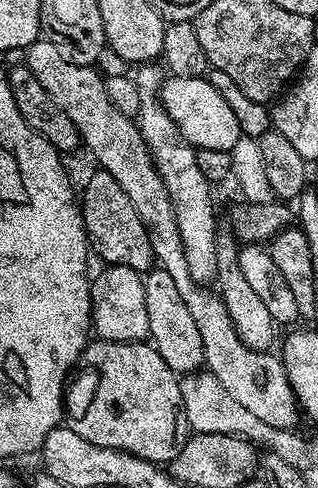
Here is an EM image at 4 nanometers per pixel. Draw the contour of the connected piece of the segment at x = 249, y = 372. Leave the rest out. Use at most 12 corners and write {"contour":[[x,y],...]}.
{"contour":[[37,39],[26,64],[118,179],[202,334],[207,372],[262,423],[296,429],[286,367],[192,280],[166,183],[101,74]]}

